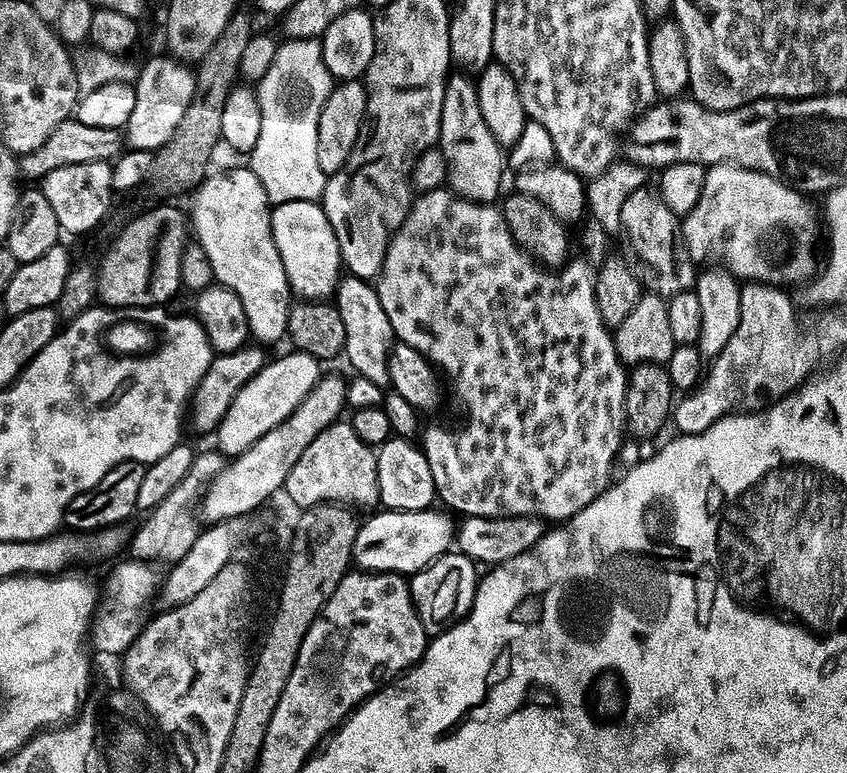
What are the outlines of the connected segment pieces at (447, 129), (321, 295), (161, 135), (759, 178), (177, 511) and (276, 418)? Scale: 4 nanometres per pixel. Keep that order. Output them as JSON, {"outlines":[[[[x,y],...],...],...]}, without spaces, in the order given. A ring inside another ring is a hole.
{"outlines":[[[[451,75],[447,86],[446,102],[443,103],[442,130],[439,150],[448,162],[449,187],[465,200],[478,204],[496,202],[504,182],[506,164],[504,149],[490,132],[482,115],[478,100],[479,87],[467,75]],[[470,80],[470,81],[469,81]]],[[[308,201],[277,205],[272,213],[272,233],[293,295],[303,301],[331,299],[339,289],[344,267],[337,235],[323,205]]],[[[168,54],[156,56],[148,65],[139,69],[134,87],[136,89],[137,101],[135,103],[134,114],[131,115],[126,127],[126,144],[132,150],[146,150],[147,152],[159,152],[164,146],[171,142],[182,126],[183,118],[187,110],[196,98],[197,73],[193,71],[187,63],[181,63]]],[[[717,164],[715,166],[708,168],[708,177],[706,178],[706,186],[702,190],[702,198],[698,202],[698,206],[694,208],[694,210],[686,217],[683,221],[682,227],[684,230],[684,245],[688,248],[688,253],[692,255],[692,261],[697,264],[697,266],[704,266],[707,265],[709,262],[707,260],[712,260],[715,256],[721,256],[724,261],[722,261],[723,267],[727,269],[727,271],[731,272],[733,276],[736,277],[737,280],[741,282],[751,282],[754,284],[770,284],[773,288],[783,288],[785,290],[793,290],[792,288],[796,288],[801,284],[801,286],[807,286],[812,283],[813,280],[816,279],[818,275],[818,267],[816,268],[816,247],[820,244],[820,228],[822,232],[822,216],[821,213],[818,211],[817,205],[816,208],[814,205],[811,204],[809,197],[805,195],[805,193],[797,192],[795,188],[789,188],[787,184],[784,183],[783,179],[774,177],[774,176],[767,176],[764,172],[751,172],[748,168],[740,168],[736,164]]],[[[216,450],[204,452],[197,460],[195,457],[191,461],[183,480],[169,491],[164,501],[151,509],[148,521],[137,530],[133,540],[131,537],[130,556],[133,561],[155,566],[163,566],[162,564],[173,566],[182,563],[194,544],[198,542],[202,531],[202,524],[198,519],[198,505],[204,493],[208,491],[208,486],[216,481],[218,474],[222,474],[224,467],[226,467],[225,457]]],[[[297,350],[292,354],[293,356],[284,356],[281,360],[273,359],[269,362],[234,398],[226,418],[214,436],[220,443],[219,451],[225,457],[240,456],[253,448],[263,436],[270,434],[270,430],[284,424],[320,380],[321,361]]]]}

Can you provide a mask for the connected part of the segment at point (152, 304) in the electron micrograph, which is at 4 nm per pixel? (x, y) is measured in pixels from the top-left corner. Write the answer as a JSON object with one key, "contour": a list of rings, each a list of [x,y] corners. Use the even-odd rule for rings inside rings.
{"contour":[[[156,208],[140,216],[116,241],[112,249],[98,264],[95,273],[96,294],[99,303],[106,308],[159,308],[171,305],[171,300],[182,292],[181,278],[184,252],[190,244],[190,220],[176,208]]]}

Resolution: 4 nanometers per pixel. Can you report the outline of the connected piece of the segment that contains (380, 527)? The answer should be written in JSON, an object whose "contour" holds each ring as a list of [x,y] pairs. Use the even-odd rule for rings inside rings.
{"contour":[[[377,511],[369,515],[360,525],[356,539],[354,564],[365,572],[395,572],[396,575],[411,578],[423,571],[440,557],[441,532],[454,528],[453,521],[443,516],[443,511],[390,512]]]}

